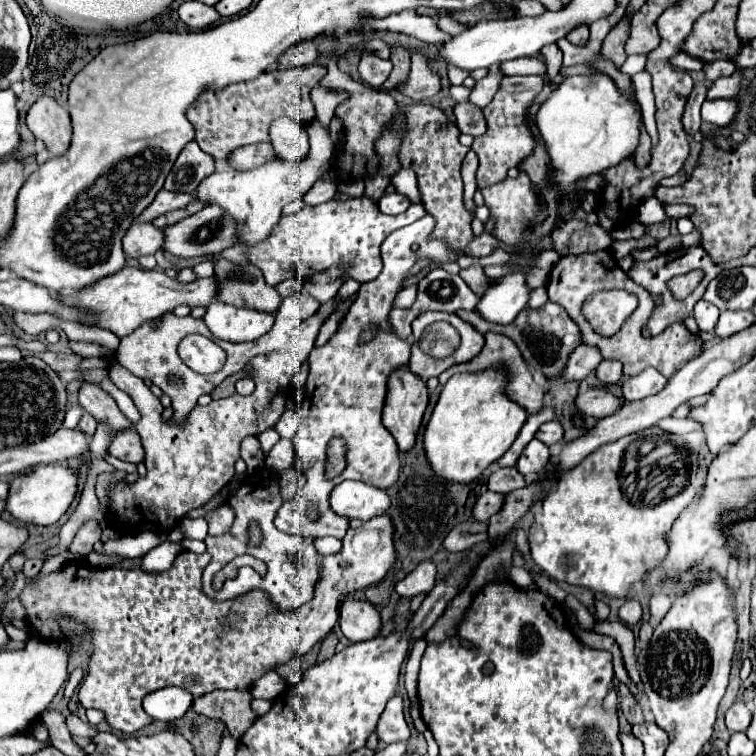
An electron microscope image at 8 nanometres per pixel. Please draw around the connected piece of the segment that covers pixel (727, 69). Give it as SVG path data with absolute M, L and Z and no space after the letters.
M713 61L713 63L705 63L703 73L709 81L715 81L723 75L733 75L735 73L735 65L731 61Z

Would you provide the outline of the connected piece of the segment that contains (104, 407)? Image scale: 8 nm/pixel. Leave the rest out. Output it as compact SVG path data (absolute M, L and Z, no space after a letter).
M83 383L83 387L79 387L77 399L79 399L81 407L87 413L91 413L97 421L107 421L111 427L111 433L131 427L131 423L117 409L117 403L99 385Z

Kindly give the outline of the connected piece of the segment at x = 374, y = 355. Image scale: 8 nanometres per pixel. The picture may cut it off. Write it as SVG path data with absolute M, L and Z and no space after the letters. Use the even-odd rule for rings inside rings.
M425 215L423 219L419 219L415 223L393 231L383 241L383 245L381 245L381 257L383 257L383 271L381 271L381 275L375 281L369 281L369 283L361 285L361 289L357 293L357 299L351 305L351 309L349 309L345 321L341 323L339 331L331 337L329 343L325 343L323 347L315 347L311 351L311 355L309 355L309 379L307 379L305 393L303 393L305 395L303 403L307 405L307 413L305 413L303 423L301 423L301 433L303 435L295 435L293 445L299 445L299 447L323 447L323 437L341 437L345 441L345 449L347 449L347 455L345 455L347 467L343 469L341 475L337 475L333 479L325 479L325 469L321 467L323 509L319 511L317 519L307 519L305 529L303 529L305 537L309 537L309 535L313 535L313 537L333 535L337 539L345 537L347 527L349 527L349 519L333 515L331 509L329 509L329 503L327 503L331 489L335 485L339 485L341 481L345 481L345 479L359 479L359 481L363 481L367 485L373 485L377 489L389 489L399 477L399 449L397 449L397 443L391 437L391 433L381 423L381 411L383 411L383 399L385 399L385 391L387 391L387 377L395 369L409 365L411 345L409 345L407 339L399 339L399 335L395 335L391 331L389 313L393 309L393 301L395 301L397 293L403 289L403 283L409 279L411 269L413 269L413 265L417 261L429 259L431 261L429 269L437 269L443 263L455 263L463 255L461 251L453 251L453 247L447 247L447 243L443 243L441 239L431 239L433 227L435 227L435 219L431 219L431 215ZM413 243L419 245L417 251L411 249ZM367 325L373 325L373 339L371 341L363 339L363 331L365 331Z

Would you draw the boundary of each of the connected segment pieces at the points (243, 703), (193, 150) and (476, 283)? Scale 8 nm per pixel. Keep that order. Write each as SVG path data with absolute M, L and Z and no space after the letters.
M213 691L193 701L193 709L211 719L221 719L235 739L251 727L257 715L251 711L249 691Z
M191 141L179 153L171 173L167 175L165 189L179 193L193 193L195 187L213 171L215 171L215 161L211 159L211 155L201 151L201 147L195 141Z
M473 265L473 267L469 267L469 269L463 269L459 275L463 277L463 281L465 281L465 283L475 291L475 295L479 295L479 297L481 297L483 291L487 291L487 287L491 287L491 283L493 283L493 279L489 279L479 265Z

